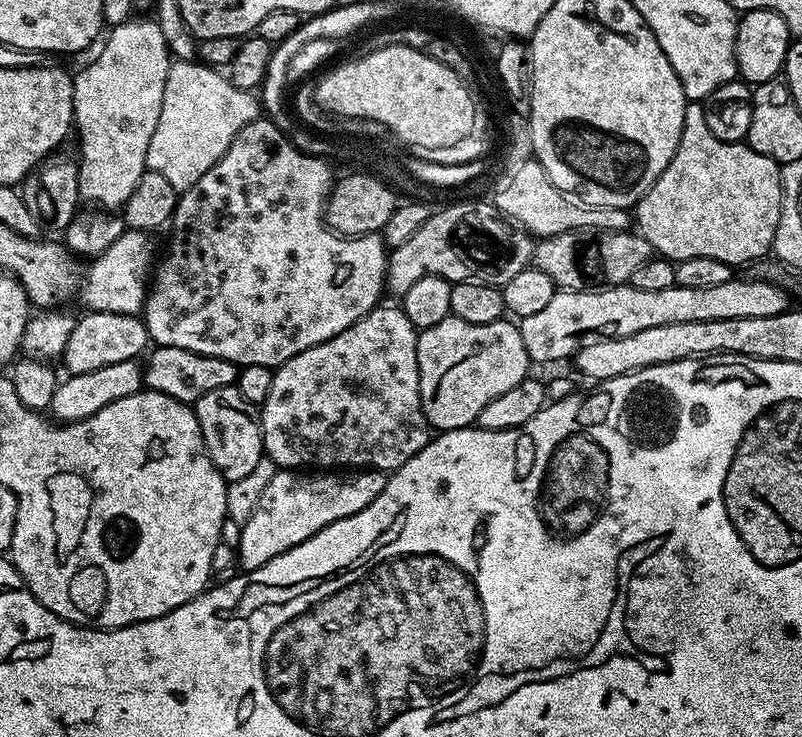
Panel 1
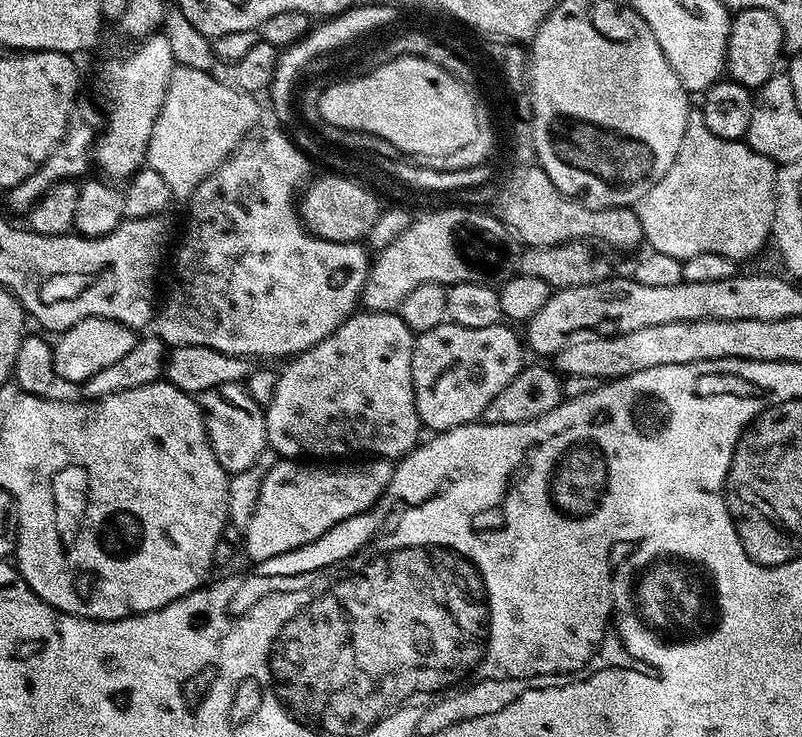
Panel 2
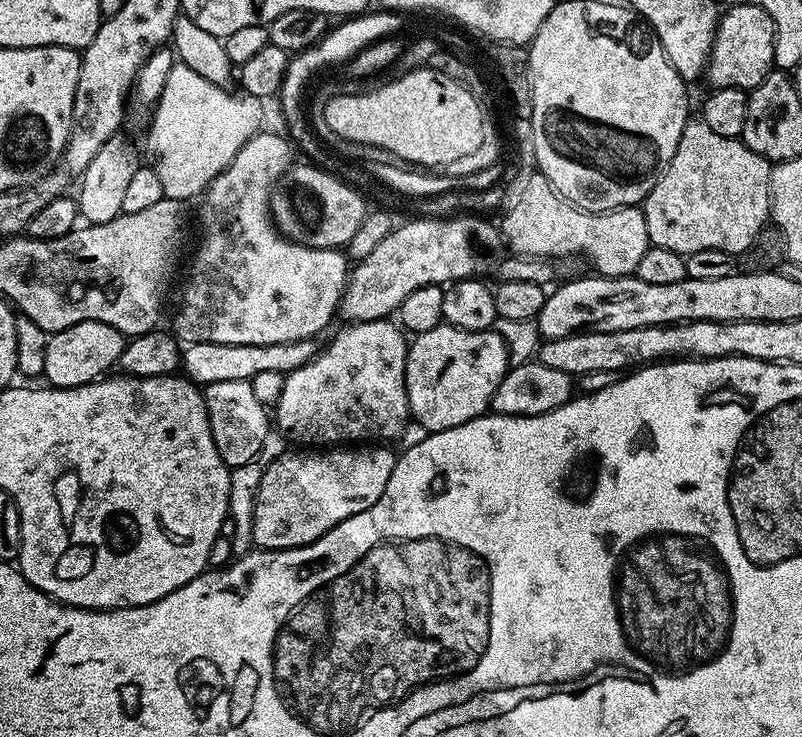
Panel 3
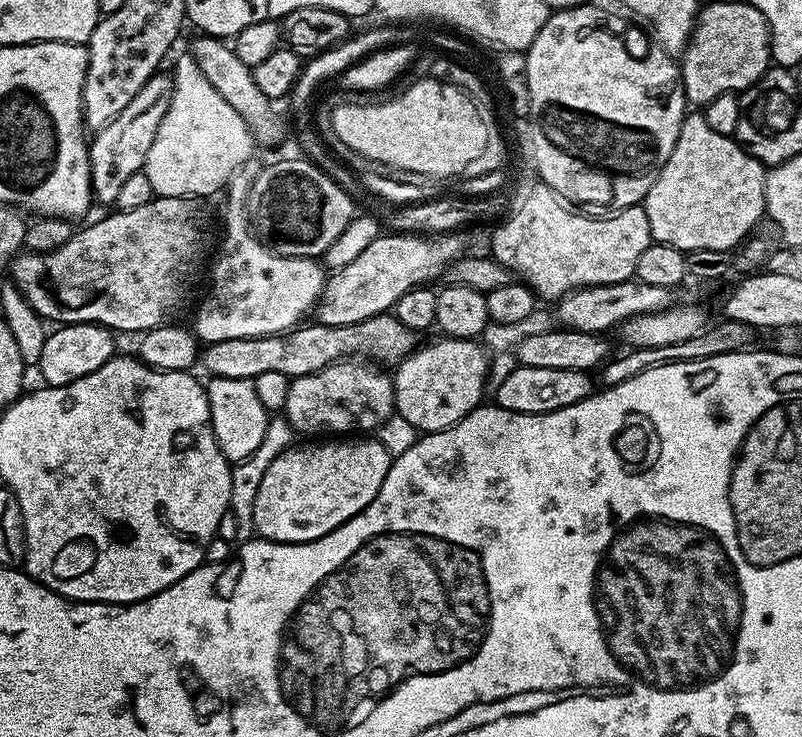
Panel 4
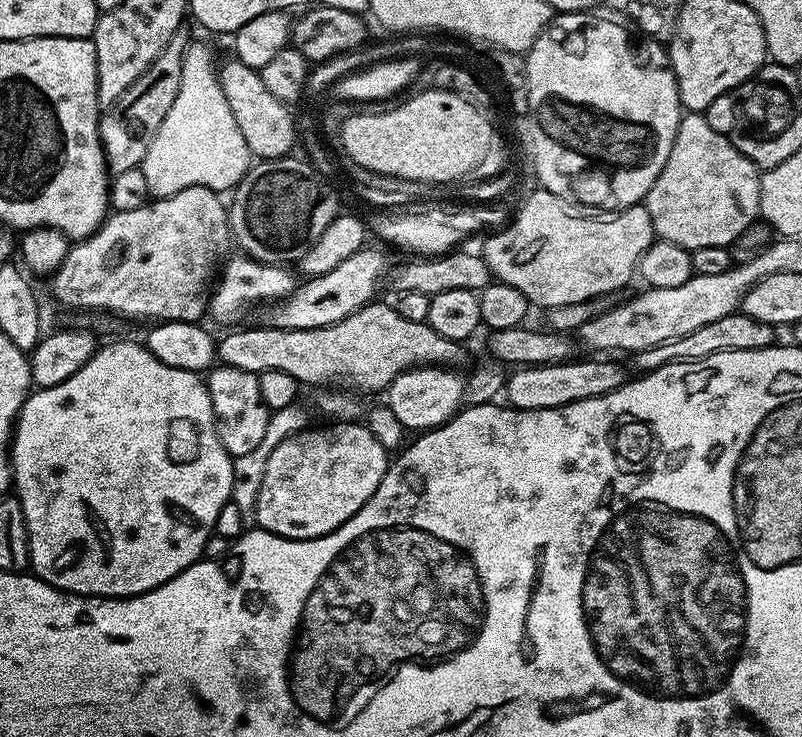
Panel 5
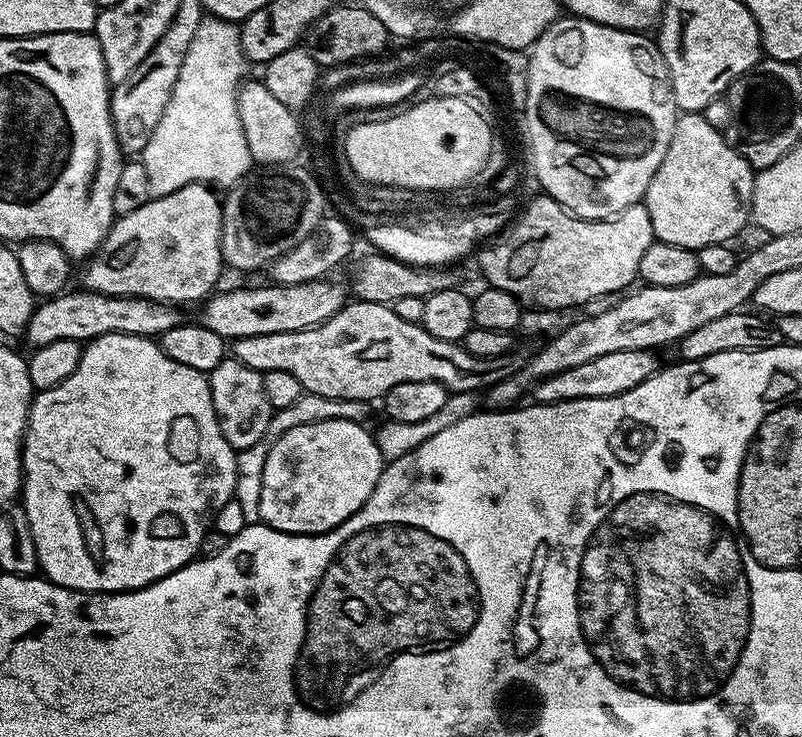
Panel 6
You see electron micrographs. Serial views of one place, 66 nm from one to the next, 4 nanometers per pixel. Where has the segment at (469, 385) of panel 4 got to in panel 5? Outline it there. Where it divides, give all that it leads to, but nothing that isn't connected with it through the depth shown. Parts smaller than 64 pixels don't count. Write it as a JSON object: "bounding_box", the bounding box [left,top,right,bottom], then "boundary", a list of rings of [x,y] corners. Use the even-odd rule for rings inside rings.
{"bounding_box":[386,366,465,430],"boundary":[[[421,366],[412,368],[409,372],[398,374],[394,382],[389,384],[386,389],[388,395],[388,408],[392,411],[392,416],[404,428],[420,428],[416,430],[431,430],[439,428],[440,425],[452,419],[457,412],[461,411],[464,404],[464,385],[465,377],[459,376],[459,371],[453,370],[448,366]]]}

